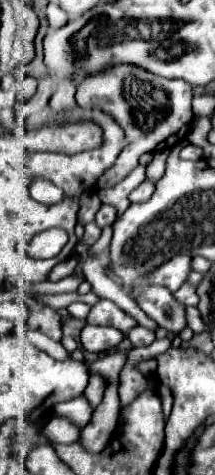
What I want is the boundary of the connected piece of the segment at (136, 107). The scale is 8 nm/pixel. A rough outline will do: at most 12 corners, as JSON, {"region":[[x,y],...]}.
{"region":[[139,67],[79,83],[77,103],[123,127],[127,145],[97,189],[183,137],[193,89]]}

